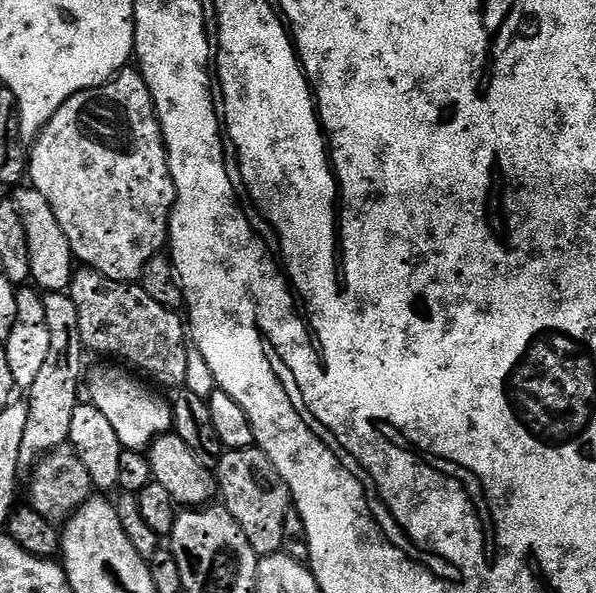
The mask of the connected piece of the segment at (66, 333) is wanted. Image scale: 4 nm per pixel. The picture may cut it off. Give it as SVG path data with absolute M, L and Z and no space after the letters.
M47 291L42 295L44 301L44 318L48 321L48 357L40 369L36 381L28 389L28 426L24 429L24 441L20 441L19 472L29 473L50 451L58 447L67 446L70 442L70 430L72 429L72 413L80 406L78 399L78 386L84 383L84 367L82 371L82 355L84 348L80 337L80 316L76 313L76 305L64 291Z

